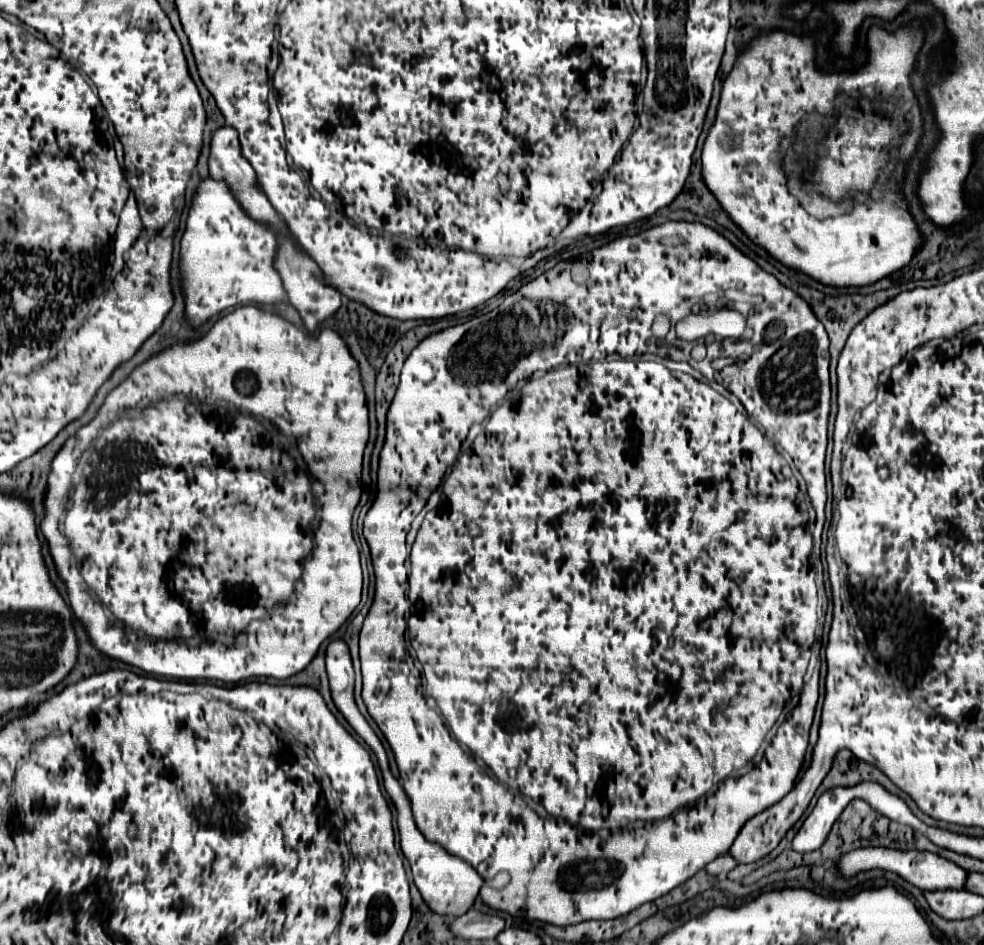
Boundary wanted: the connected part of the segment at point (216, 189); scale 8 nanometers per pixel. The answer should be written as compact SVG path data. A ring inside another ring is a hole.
M212 178L204 180L196 190L188 214L180 252L188 322L192 326L200 326L210 316L246 302L284 302L286 294L282 280L274 270L274 252L276 240L272 230L268 230L268 226L260 226L260 222L252 222L222 182Z

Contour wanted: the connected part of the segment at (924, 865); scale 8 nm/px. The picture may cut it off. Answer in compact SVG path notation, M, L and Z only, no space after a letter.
M858 848L848 852L846 856L842 856L838 860L838 866L842 870L842 874L854 876L860 870L870 870L870 868L884 868L884 870L892 870L898 876L902 876L904 880L908 880L910 884L914 884L920 890L962 890L968 878L968 872L962 870L960 866L956 866L954 862L940 858L938 854L932 852L918 852L918 850L910 850L910 852L900 852L900 850L888 850L888 848Z

